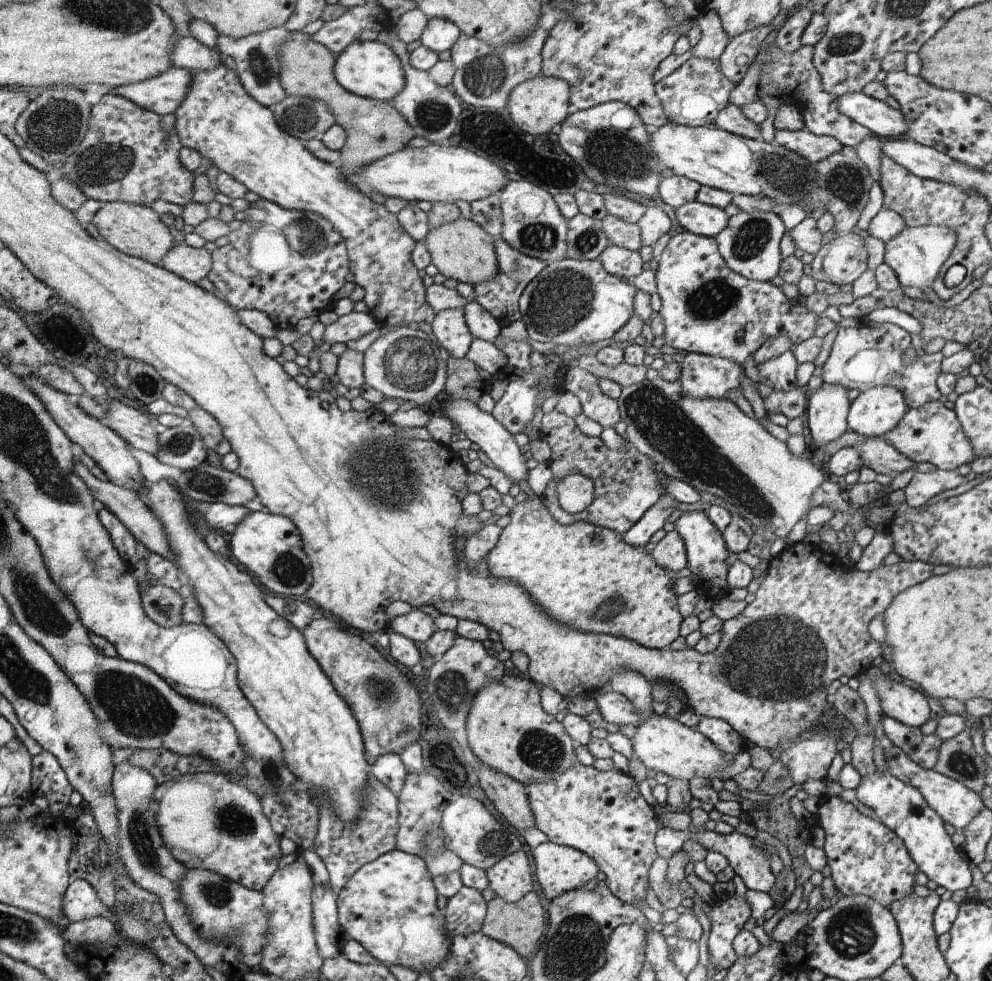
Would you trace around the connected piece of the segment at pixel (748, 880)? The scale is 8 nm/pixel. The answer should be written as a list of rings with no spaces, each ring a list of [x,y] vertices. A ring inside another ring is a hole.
[[[704,830],[688,832],[687,838],[695,840],[708,851],[723,854],[748,889],[767,893],[775,886],[776,877],[770,872],[768,851],[754,844],[753,838],[737,831],[721,835]]]

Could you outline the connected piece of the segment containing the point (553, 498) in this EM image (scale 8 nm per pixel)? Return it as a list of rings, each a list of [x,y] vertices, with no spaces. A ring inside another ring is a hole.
[[[556,409],[542,418],[538,438],[548,442],[551,448],[551,457],[547,464],[560,478],[565,475],[578,473],[593,480],[595,497],[587,509],[579,513],[569,513],[559,504],[557,486],[554,482],[545,488],[542,501],[547,505],[551,515],[560,524],[569,525],[576,521],[586,521],[592,524],[609,528],[621,536],[630,530],[648,508],[650,508],[662,494],[662,478],[658,478],[654,470],[654,461],[646,456],[646,460],[622,460],[624,446],[619,449],[610,449],[600,437],[588,436],[580,424],[572,416],[566,416]]]

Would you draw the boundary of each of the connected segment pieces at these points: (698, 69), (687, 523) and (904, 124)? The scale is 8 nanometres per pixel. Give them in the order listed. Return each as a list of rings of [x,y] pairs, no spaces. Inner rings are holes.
[[[690,57],[680,68],[656,83],[656,92],[667,119],[691,127],[715,126],[717,114],[730,103],[732,90],[739,85],[726,75],[722,76],[718,60]]]
[[[688,511],[688,514],[682,514],[680,518],[674,518],[676,530],[682,536],[687,550],[687,567],[693,574],[697,574],[701,580],[702,588],[700,594],[710,598],[713,604],[725,598],[732,588],[727,583],[727,572],[730,570],[726,559],[730,554],[727,543],[724,540],[723,533],[714,522],[710,522],[709,516],[704,511]]]
[[[863,92],[839,97],[839,109],[880,139],[902,136],[909,129],[909,120],[900,109],[894,109],[886,101]]]

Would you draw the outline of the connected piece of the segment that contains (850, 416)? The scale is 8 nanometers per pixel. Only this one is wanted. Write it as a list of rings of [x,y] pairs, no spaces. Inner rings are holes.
[[[869,388],[851,402],[847,414],[848,430],[864,437],[882,437],[900,422],[908,409],[897,388]]]

